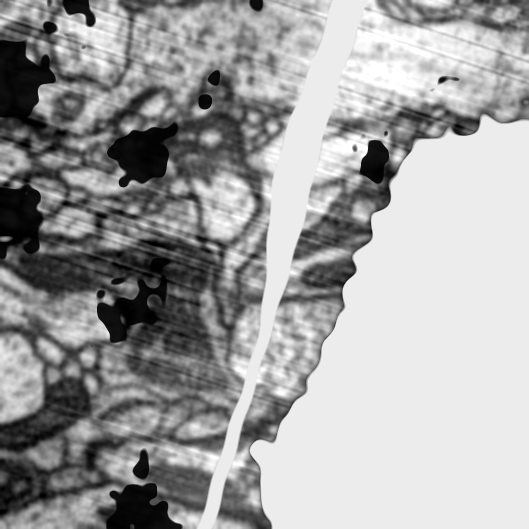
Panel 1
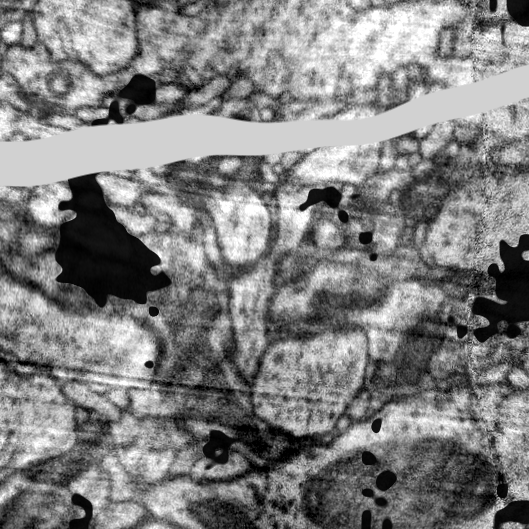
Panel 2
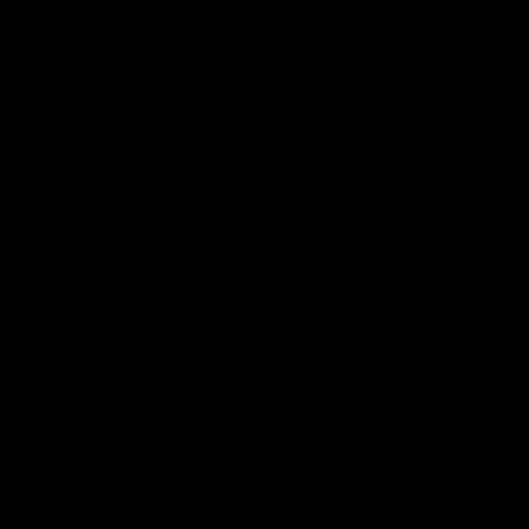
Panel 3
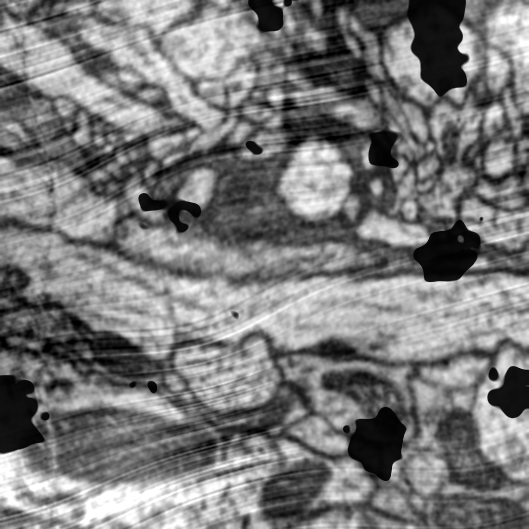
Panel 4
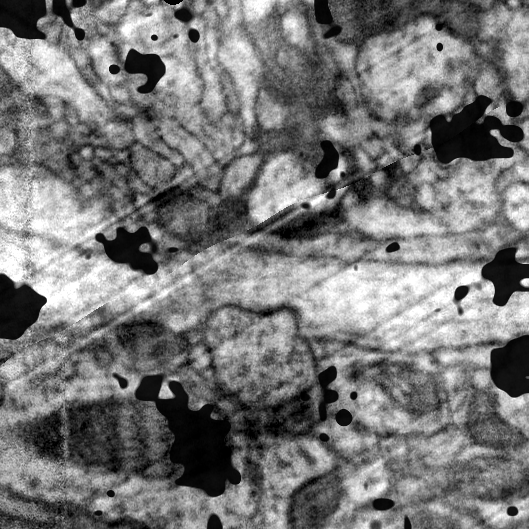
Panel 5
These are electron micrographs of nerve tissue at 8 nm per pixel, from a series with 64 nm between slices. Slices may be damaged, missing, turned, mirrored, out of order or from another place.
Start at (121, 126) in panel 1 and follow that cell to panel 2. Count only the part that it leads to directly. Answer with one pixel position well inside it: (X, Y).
(145, 109)

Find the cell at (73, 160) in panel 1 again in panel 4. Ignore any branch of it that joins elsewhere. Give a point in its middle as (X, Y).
(430, 166)

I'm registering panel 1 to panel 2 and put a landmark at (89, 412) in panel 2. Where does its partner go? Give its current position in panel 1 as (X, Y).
(59, 375)

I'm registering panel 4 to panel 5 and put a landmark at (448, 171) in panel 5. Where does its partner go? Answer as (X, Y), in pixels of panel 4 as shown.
(425, 185)

